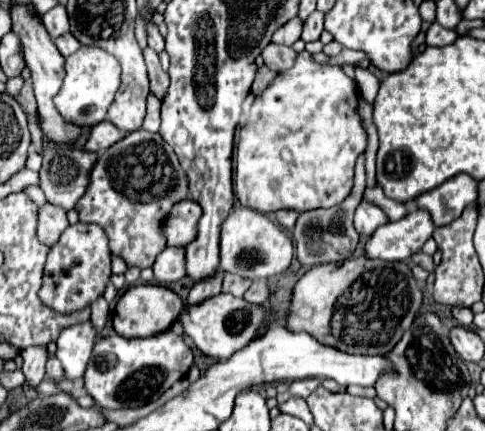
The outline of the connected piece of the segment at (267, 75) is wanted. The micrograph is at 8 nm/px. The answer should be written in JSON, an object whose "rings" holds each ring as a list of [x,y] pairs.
{"rings":[[[260,67],[258,73],[256,73],[256,79],[254,79],[254,85],[252,85],[252,95],[254,95],[254,97],[260,97],[262,91],[264,91],[276,77],[278,77],[278,73],[270,71],[268,67]]]}

